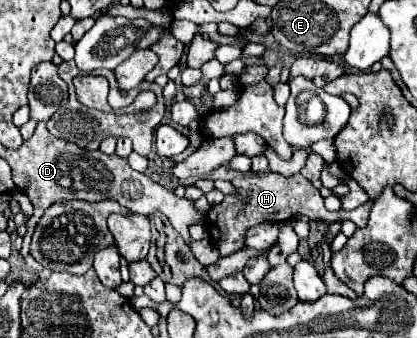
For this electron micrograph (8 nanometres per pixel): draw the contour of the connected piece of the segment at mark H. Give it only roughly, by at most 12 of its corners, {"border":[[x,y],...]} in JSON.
{"border":[[301,174],[233,180],[207,212],[219,254],[245,246],[261,222],[327,222],[319,190]]}

